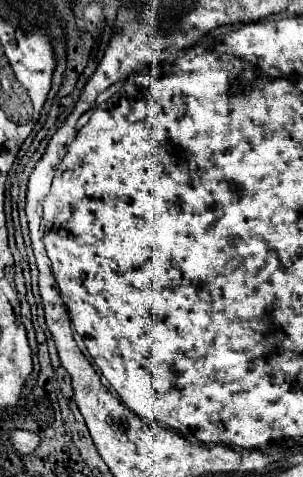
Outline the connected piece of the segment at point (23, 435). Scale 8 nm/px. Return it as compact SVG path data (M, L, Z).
M12 431L12 445L22 453L34 453L34 449L40 445L40 435L32 431Z

